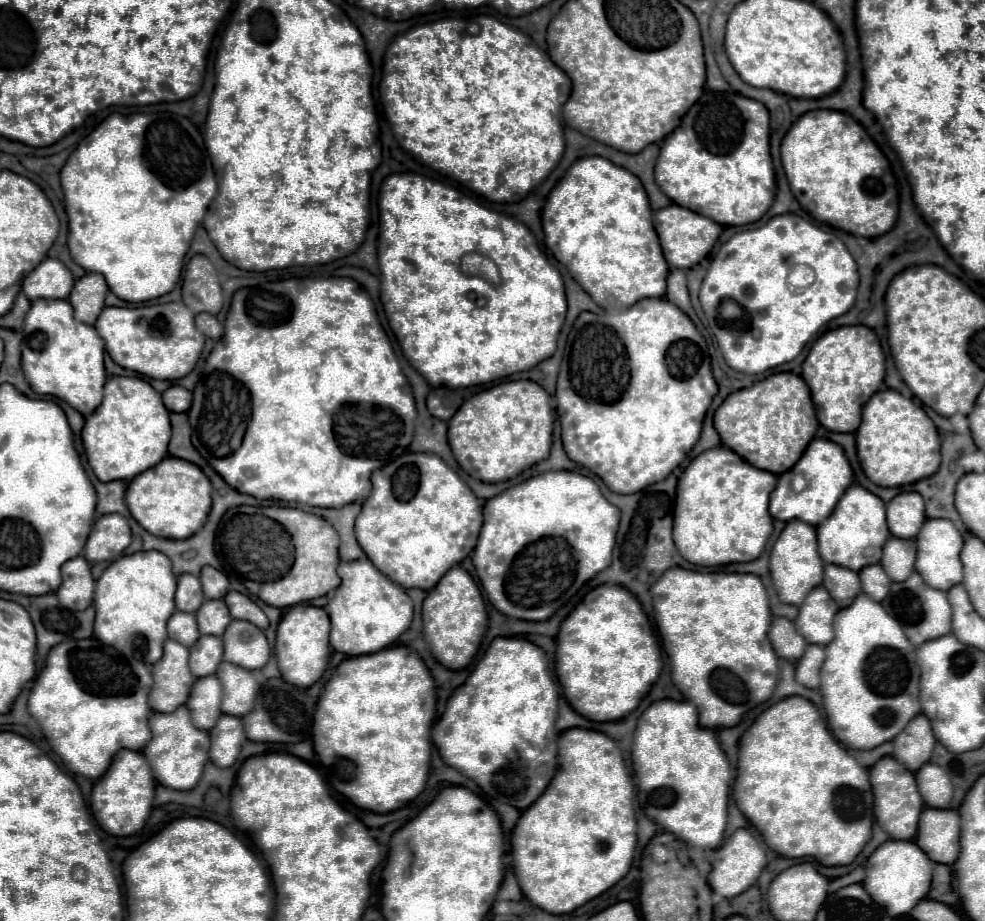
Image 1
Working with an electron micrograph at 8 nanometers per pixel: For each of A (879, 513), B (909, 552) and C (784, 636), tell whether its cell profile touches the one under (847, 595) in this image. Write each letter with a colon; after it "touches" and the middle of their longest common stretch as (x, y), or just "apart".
A: touches (842, 566)
B: apart
C: apart

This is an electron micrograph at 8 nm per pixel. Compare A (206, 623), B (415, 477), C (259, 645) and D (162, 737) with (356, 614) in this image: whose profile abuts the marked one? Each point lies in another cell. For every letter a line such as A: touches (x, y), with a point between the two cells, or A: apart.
A: apart
B: touches (384, 573)
C: apart
D: apart

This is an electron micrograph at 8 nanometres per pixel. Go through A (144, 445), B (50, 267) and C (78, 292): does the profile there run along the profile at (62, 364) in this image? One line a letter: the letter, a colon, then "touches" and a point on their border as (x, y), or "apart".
A: touches (101, 400)
B: touches (49, 298)
C: touches (75, 316)

